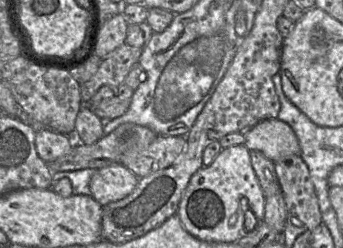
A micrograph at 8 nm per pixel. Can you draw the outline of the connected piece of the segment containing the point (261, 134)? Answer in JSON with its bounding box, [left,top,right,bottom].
[244,118,301,162]

